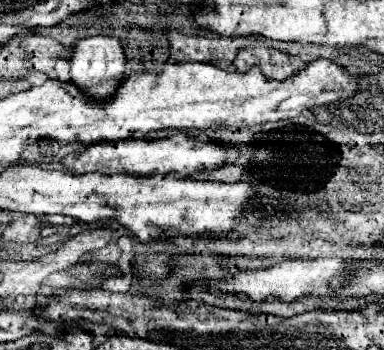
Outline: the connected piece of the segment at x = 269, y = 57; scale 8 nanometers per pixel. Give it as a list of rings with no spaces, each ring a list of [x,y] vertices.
[[[254,42],[254,46],[238,50],[234,60],[236,70],[246,72],[252,64],[258,64],[262,72],[274,80],[286,80],[296,72],[296,66],[292,64],[292,56],[288,56],[282,50],[268,48],[264,42]]]

